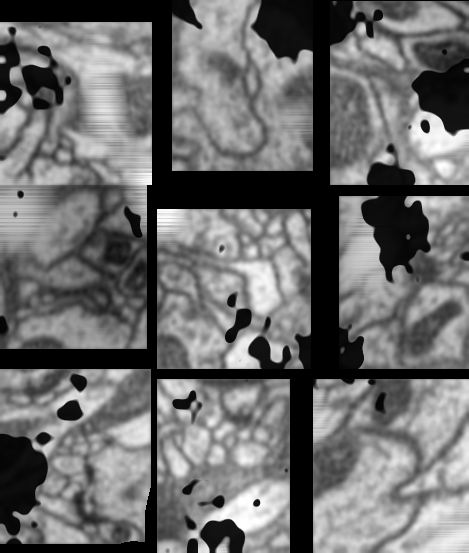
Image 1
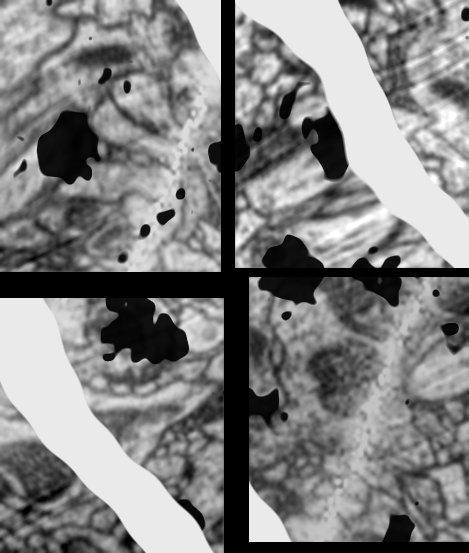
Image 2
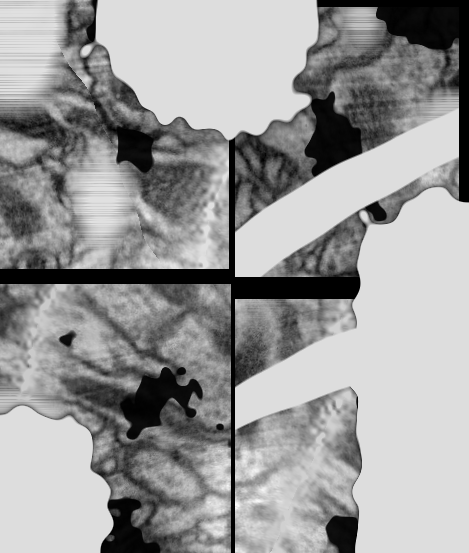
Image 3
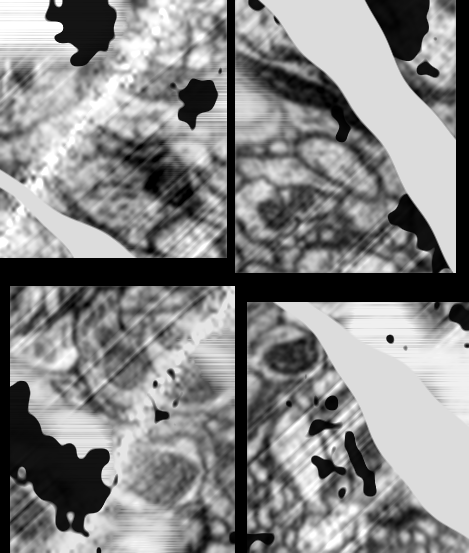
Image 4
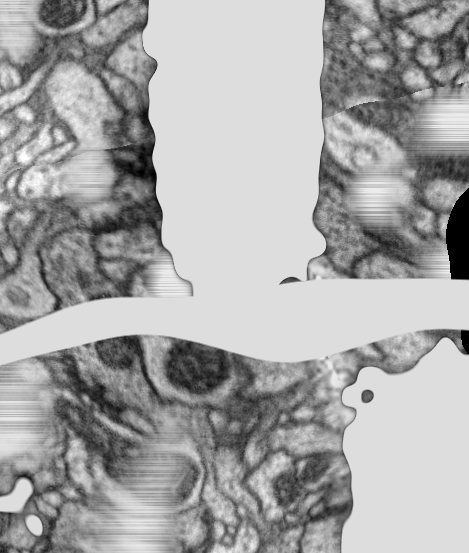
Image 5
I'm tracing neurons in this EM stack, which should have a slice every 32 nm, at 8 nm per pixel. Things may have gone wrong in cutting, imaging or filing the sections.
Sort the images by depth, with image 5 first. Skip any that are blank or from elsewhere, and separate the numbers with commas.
5, 4, 3, 2, 1

